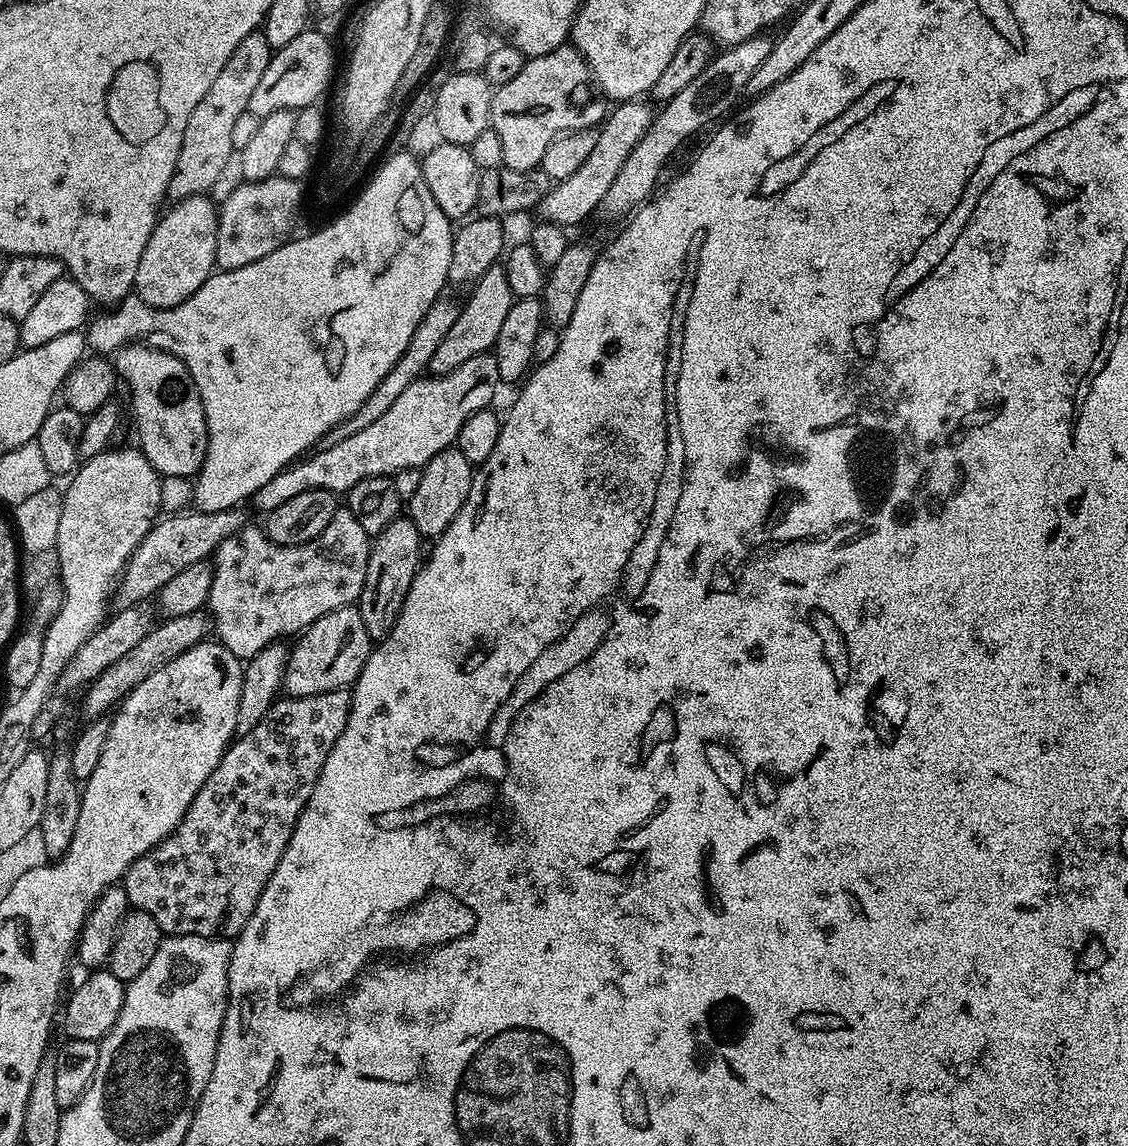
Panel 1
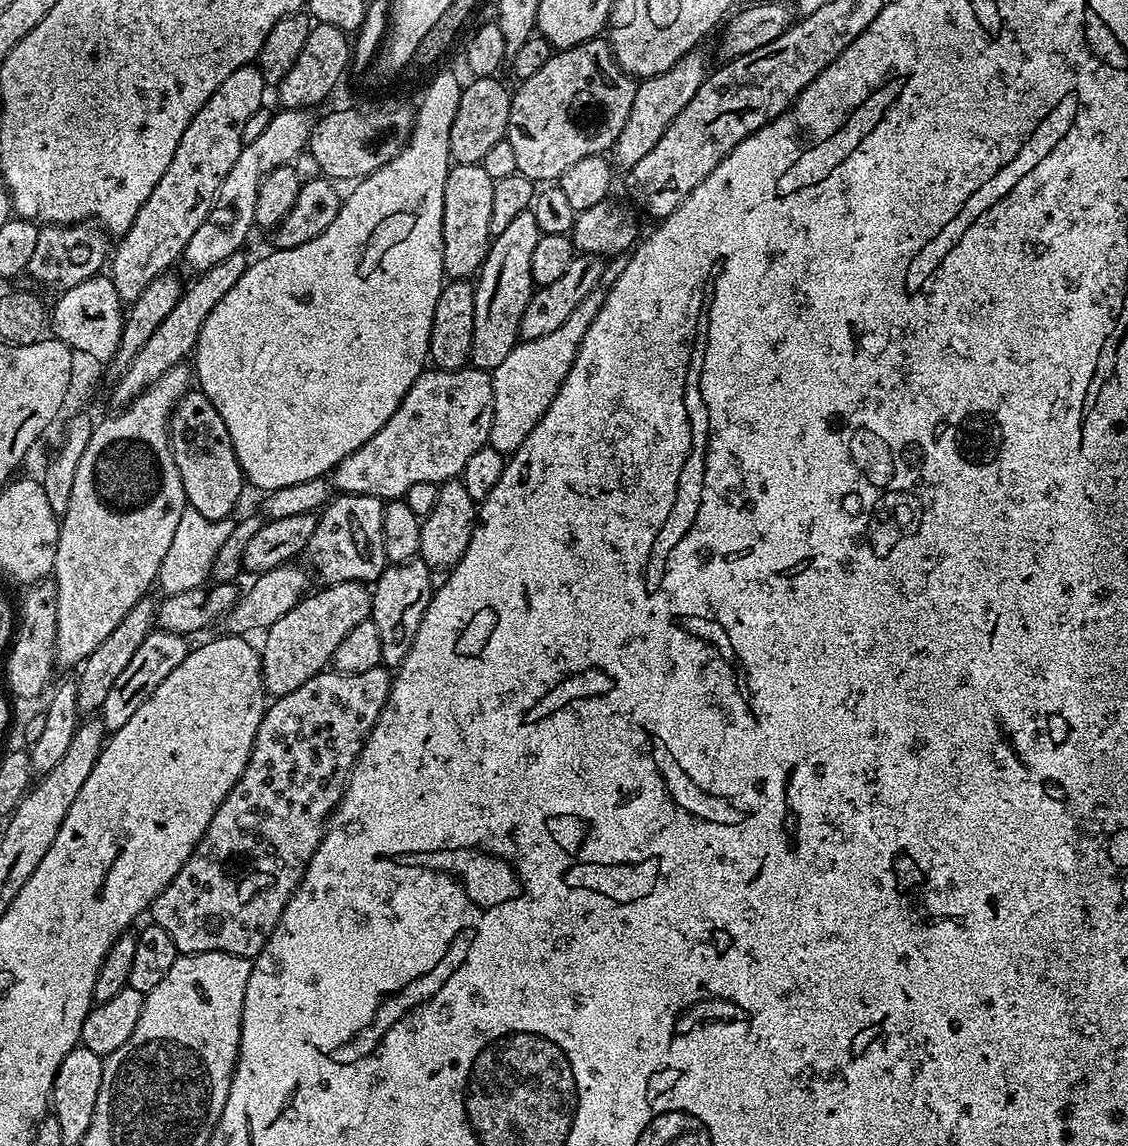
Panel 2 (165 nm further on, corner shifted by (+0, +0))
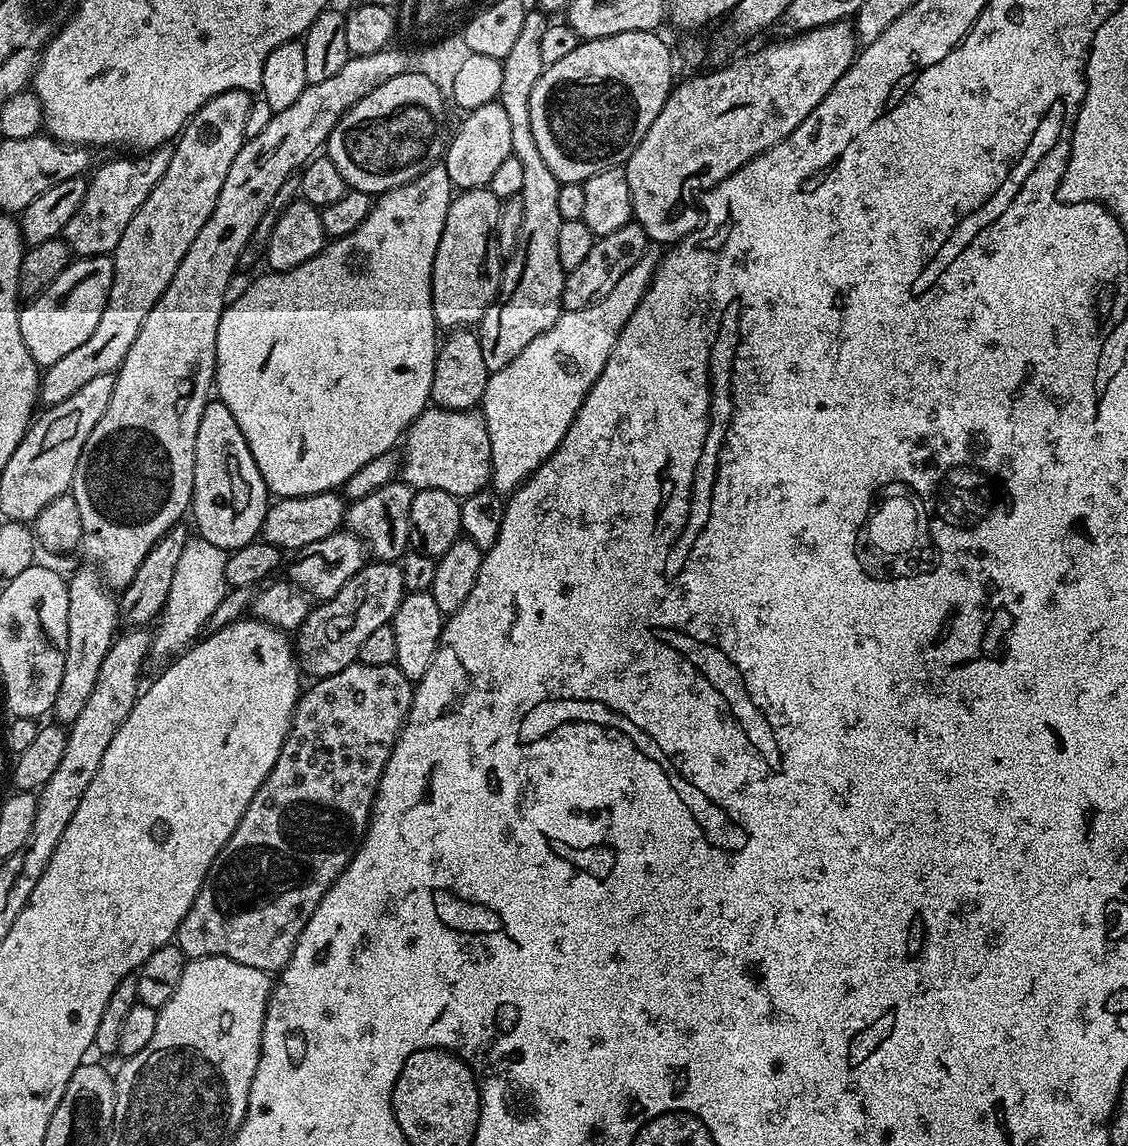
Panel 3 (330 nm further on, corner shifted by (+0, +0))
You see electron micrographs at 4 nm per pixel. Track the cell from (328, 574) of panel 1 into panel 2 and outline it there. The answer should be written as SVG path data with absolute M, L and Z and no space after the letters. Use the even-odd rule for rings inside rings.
M337 495L328 501L319 513L314 530L314 538L310 538L306 549L306 557L312 563L311 571L324 579L325 585L341 584L342 582L374 582L384 573L384 543L382 542L382 514L385 501L373 496Z

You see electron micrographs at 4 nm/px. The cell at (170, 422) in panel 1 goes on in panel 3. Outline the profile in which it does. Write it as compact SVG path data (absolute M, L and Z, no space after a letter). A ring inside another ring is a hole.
M219 398L209 399L206 410L202 410L202 422L198 422L198 438L194 438L194 490L192 491L192 506L190 509L191 519L196 519L196 528L199 539L214 542L214 546L225 550L235 550L253 543L259 537L260 527L266 518L270 507L270 493L266 482L262 478L262 474L258 470L258 466L254 462L254 454L250 454L250 446L246 442L246 438L242 438L242 430L238 430L238 422L234 422L234 414L230 414L230 410L226 410L224 403Z

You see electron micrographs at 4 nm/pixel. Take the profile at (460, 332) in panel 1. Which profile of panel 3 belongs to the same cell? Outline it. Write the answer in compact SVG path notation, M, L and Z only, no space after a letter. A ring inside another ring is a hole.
M539 10L525 11L522 31L514 41L510 54L502 61L502 84L498 103L510 118L510 138L512 155L522 162L523 181L520 197L522 198L522 230L514 250L503 261L500 273L500 289L492 305L479 322L478 335L482 346L482 359L485 360L489 373L502 370L509 362L514 362L518 354L542 330L550 330L558 322L562 311L562 290L564 289L565 270L558 258L558 190L561 182L550 174L550 166L538 154L534 146L534 134L530 130L530 90L534 82L544 73L539 40L550 20Z

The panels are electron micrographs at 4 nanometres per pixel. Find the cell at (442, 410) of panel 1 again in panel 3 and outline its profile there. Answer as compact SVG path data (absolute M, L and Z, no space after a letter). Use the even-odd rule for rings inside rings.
M435 406L425 408L402 437L399 475L404 483L409 484L414 490L422 488L446 490L446 494L457 498L485 491L492 478L492 459L490 458L490 434L486 430L483 411L459 412Z

